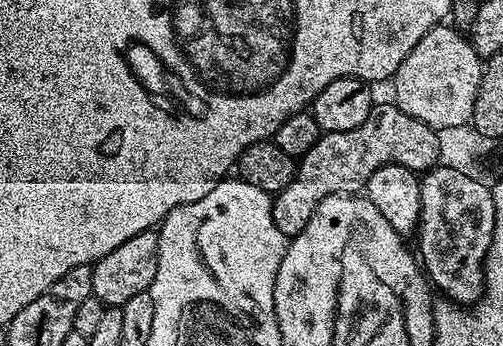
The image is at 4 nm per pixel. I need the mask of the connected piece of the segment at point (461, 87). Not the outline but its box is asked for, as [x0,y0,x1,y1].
[391,25,482,131]

